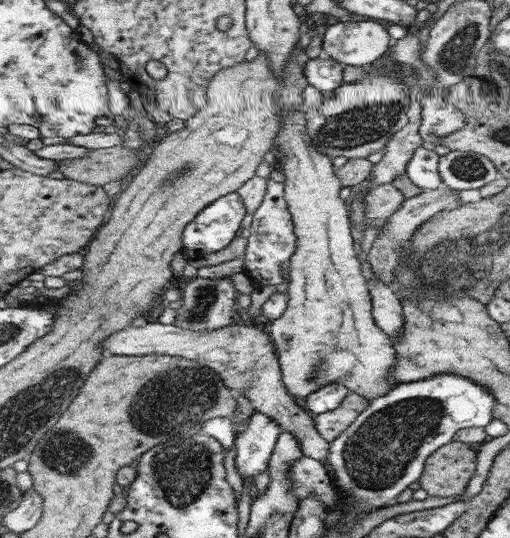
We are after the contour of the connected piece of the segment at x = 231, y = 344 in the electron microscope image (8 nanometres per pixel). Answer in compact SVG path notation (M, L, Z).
M149 322L145 326L133 327L129 326L115 335L108 337L109 341L102 343L102 349L105 353L113 353L113 355L151 355L151 354L167 354L170 356L181 356L185 359L199 362L202 366L214 369L223 379L226 386L234 391L237 390L245 393L245 397L249 399L256 409L256 412L269 415L283 431L290 431L298 440L307 457L321 460L327 465L332 455L332 442L325 439L316 428L315 416L307 411L304 404L297 403L296 399L290 394L284 384L284 375L282 374L280 359L276 352L271 336L261 329L255 327L240 326L239 324L229 325L221 329L213 331L193 331L192 329L183 329L178 325L163 324L159 322Z

